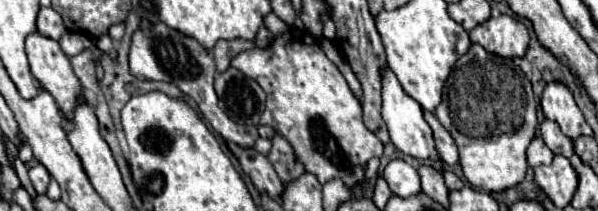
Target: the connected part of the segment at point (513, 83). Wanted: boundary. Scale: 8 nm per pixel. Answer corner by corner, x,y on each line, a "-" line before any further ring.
473,43
469,51
461,55
461,59
457,59
457,63
453,65
449,79
443,85
443,99
435,109
435,117
455,139
459,147
459,165
463,167
463,175
473,187
493,193
515,187
523,181
529,167
525,151
537,129
537,103
531,89
531,81
525,77
525,73
513,59
499,57

